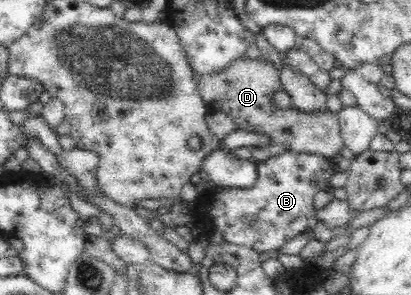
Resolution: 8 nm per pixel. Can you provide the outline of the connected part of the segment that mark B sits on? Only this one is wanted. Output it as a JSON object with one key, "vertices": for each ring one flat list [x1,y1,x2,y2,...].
{"vertices":[[287,150,271,156,267,160,255,161,257,180,255,184,245,189,215,186,211,191,199,194,191,203,193,206,203,206,203,216,210,220,214,230,218,230,225,241,231,244,255,249,258,253,279,250,295,236,309,231,318,222,313,197,320,190,330,187,329,178,333,176,335,168,329,158,316,152,289,152]]}

